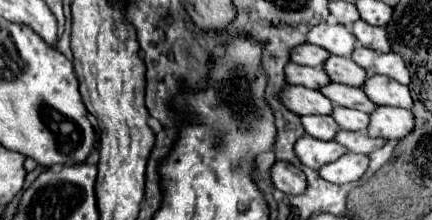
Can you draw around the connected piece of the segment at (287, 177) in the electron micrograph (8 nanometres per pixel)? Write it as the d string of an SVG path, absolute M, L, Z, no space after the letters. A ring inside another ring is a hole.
M277 160L271 168L271 180L273 180L273 186L285 194L299 194L299 192L305 192L307 188L305 174L289 162Z

